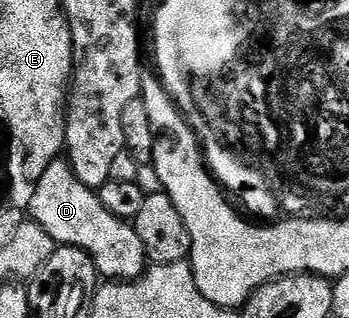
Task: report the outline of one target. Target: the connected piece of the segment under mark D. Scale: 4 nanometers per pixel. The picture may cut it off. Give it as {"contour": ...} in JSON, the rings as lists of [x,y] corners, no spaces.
{"contour":[[[58,158],[52,162],[46,173],[42,173],[42,177],[35,180],[33,187],[36,188],[32,191],[32,200],[26,204],[27,210],[32,210],[31,222],[42,225],[53,244],[82,249],[94,261],[97,272],[108,281],[131,281],[139,279],[144,274],[146,256],[135,226],[131,222],[114,217],[114,213],[110,213],[110,209],[102,205],[99,194],[93,188],[82,185],[82,181],[78,181],[67,161]]]}

